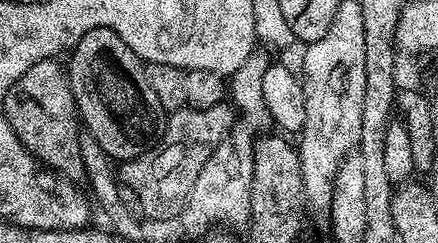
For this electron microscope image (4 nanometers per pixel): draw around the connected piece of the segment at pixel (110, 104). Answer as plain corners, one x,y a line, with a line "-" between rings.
94,28
78,40
78,44
70,51
69,62
66,62
68,83
72,89
72,99
76,101
76,113
83,124
102,144
102,152
106,152
113,160
127,160
144,154
160,141
160,136
166,121
166,112
162,104
158,104
158,96
150,89
146,81
144,62
136,53
110,28

